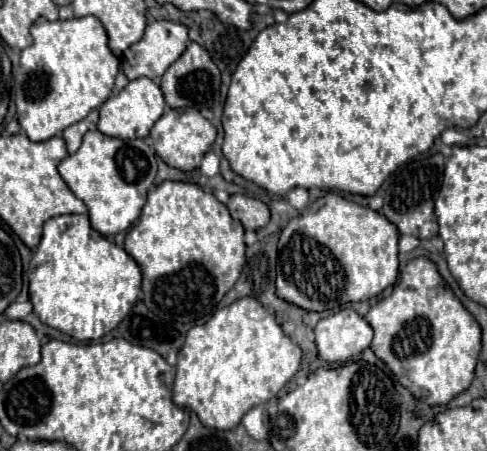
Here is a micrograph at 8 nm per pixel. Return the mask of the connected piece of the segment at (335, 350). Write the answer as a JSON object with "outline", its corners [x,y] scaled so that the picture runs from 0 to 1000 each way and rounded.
{"outline":[[[702,683],[661,705],[645,736],[653,785],[678,807],[719,803],[764,758],[760,718],[723,683]]]}

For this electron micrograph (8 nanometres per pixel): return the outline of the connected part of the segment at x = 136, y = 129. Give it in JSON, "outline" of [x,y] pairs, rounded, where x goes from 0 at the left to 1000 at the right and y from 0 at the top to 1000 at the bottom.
{"outline":[[[292,169],[292,173],[263,182],[259,195],[246,208],[222,217],[205,235],[201,288],[218,302],[251,306],[251,310],[300,306],[304,293],[308,293],[308,279],[316,279],[316,271],[337,253],[337,239],[341,239],[341,226],[337,226],[337,208],[333,208],[329,191],[316,186],[308,173]]]}

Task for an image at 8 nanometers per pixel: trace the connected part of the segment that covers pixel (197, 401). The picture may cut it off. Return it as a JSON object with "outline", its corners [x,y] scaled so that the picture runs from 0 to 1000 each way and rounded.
{"outline":[[[517,656],[489,661],[485,670],[476,670],[476,674],[460,678],[460,683],[452,683],[452,687],[444,687],[439,701],[435,701],[419,723],[398,723],[398,727],[390,727],[390,736],[382,741],[382,758],[378,758],[378,767],[374,767],[370,780],[366,780],[361,838],[357,838],[357,878],[353,878],[353,882],[357,882],[357,896],[361,896],[361,900],[374,900],[374,905],[382,905],[382,900],[394,905],[394,909],[407,918],[407,927],[415,931],[419,945],[448,949],[448,953],[472,953],[472,949],[480,949],[480,945],[493,940],[497,922],[501,922],[513,905],[522,905],[522,900],[530,900],[530,896],[538,896],[538,891],[563,882],[563,878],[579,865],[579,856],[583,856],[583,851],[608,829],[608,820],[616,816],[616,794],[620,794],[616,767],[612,767],[595,745],[587,745],[587,741],[579,736],[579,723],[571,718],[567,701],[563,701],[530,661],[517,661]]]}

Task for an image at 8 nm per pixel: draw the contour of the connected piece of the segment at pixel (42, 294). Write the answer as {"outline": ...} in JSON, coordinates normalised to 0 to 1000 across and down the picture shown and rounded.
{"outline":[[[172,475],[103,483],[90,497],[86,537],[62,590],[70,590],[62,603],[70,692],[90,718],[156,754],[201,754],[234,732],[287,656],[292,603],[279,576],[255,550],[201,519]]]}

